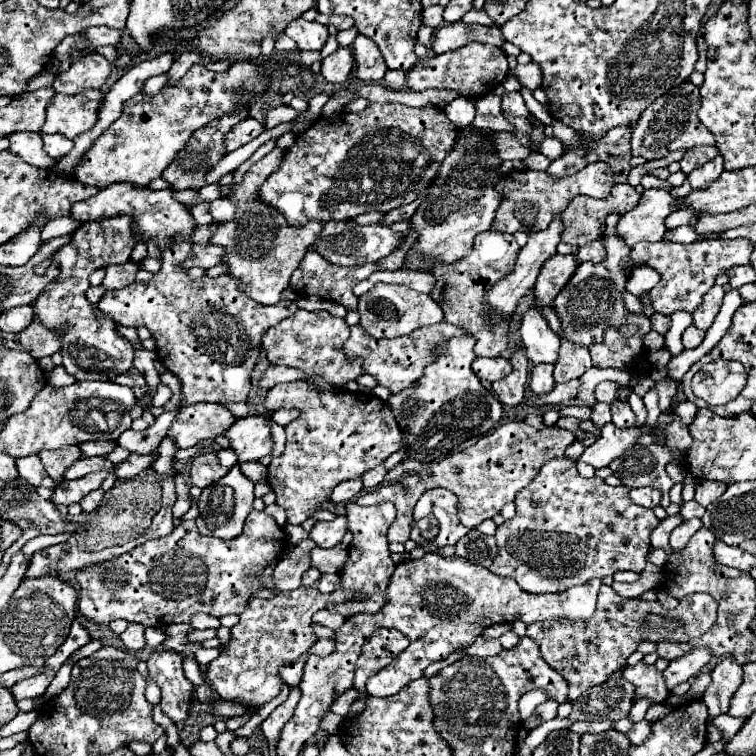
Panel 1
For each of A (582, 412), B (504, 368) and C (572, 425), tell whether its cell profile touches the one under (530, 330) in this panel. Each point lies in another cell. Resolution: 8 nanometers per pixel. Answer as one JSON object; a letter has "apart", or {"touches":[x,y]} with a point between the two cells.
{"A":"apart","B":"apart","C":"apart"}

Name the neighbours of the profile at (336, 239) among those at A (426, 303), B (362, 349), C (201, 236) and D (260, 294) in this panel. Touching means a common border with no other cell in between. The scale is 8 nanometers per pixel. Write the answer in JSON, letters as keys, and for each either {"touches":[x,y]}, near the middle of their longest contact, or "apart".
{"A":"apart","B":"apart","C":"apart","D":{"touches":[317,237]}}

